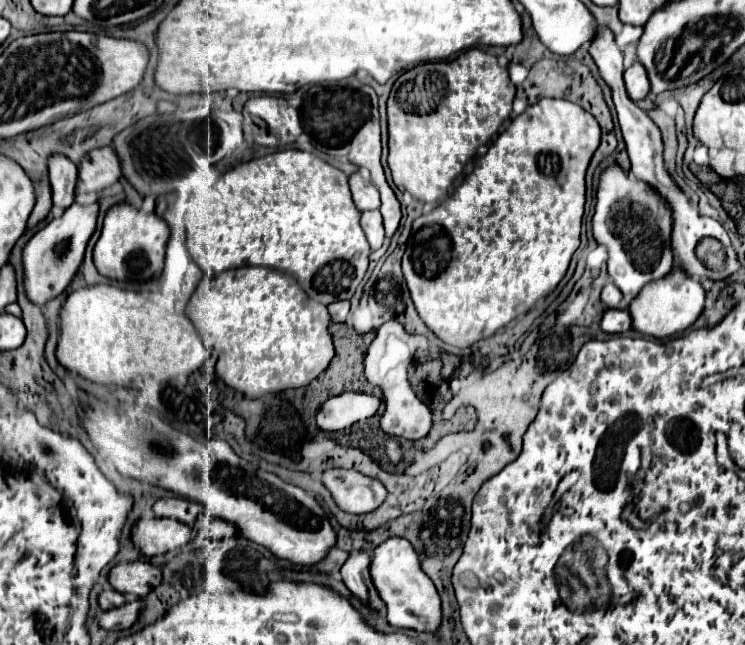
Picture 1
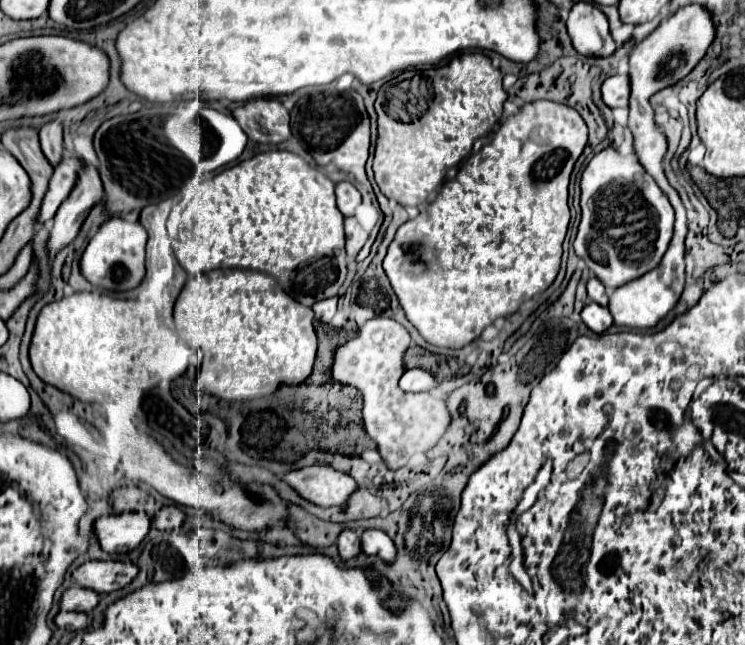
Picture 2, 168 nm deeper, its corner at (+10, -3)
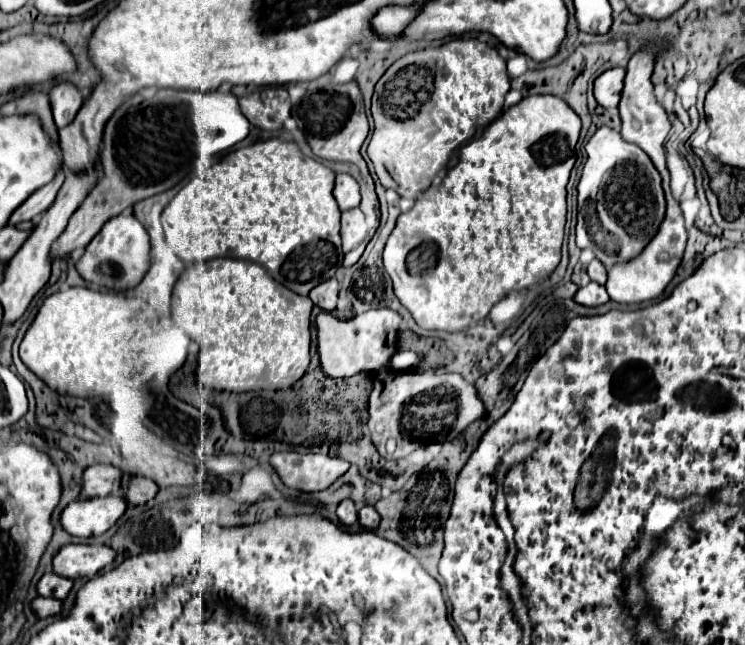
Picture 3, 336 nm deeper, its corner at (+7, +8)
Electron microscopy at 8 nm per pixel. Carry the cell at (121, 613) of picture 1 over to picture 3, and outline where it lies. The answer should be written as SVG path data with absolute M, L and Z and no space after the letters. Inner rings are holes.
M37 597L33 601L33 609L39 617L53 617L63 611L63 603L59 599L47 599L47 597Z

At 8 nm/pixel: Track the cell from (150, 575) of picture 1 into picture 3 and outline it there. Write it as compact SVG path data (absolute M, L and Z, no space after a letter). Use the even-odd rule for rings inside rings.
M65 545L53 559L53 571L67 579L95 577L115 561L115 551L105 545Z

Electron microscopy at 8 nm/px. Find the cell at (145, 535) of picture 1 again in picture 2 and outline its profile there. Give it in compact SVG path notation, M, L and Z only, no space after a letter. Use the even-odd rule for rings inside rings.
M144 512L108 514L94 522L94 534L104 552L128 552L136 548L150 528L150 516Z

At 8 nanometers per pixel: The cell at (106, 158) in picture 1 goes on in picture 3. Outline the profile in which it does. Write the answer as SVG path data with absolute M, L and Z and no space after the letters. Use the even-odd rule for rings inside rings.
M59 169L55 179L43 187L39 187L9 219L9 225L17 225L21 221L31 221L35 217L39 217L41 213L45 213L49 209L49 205L55 201L57 191L63 187L65 183L65 171Z

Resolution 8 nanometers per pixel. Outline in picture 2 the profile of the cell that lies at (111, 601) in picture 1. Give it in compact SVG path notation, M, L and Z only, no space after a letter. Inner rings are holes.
M72 586L66 592L62 592L60 608L72 610L72 612L90 612L98 604L98 600L100 600L100 596L94 590Z

